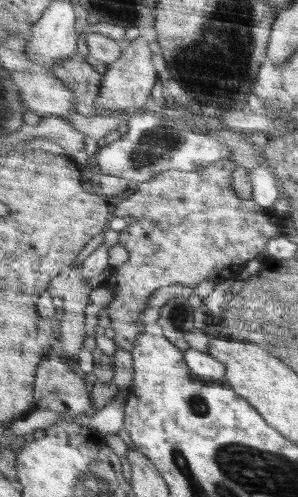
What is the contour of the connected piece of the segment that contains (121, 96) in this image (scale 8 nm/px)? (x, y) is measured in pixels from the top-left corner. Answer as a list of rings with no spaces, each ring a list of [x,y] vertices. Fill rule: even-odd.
[[[144,36],[131,40],[130,46],[121,52],[120,58],[108,65],[99,98],[96,98],[96,114],[110,116],[116,112],[129,113],[144,108],[150,92],[156,84],[156,68],[152,64],[150,42]]]

